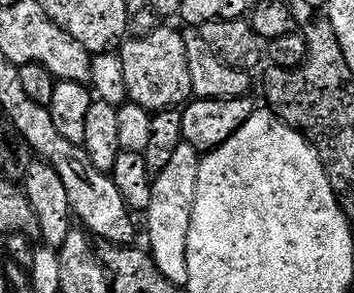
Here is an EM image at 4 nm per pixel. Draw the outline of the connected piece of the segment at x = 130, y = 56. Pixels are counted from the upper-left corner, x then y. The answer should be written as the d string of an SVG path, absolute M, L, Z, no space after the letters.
M164 24L161 30L152 30L141 38L132 38L124 47L118 50L122 64L122 73L125 76L127 97L147 112L163 112L183 107L193 97L192 74L188 51L190 43L176 30L171 30Z

